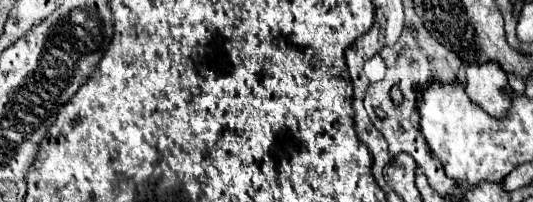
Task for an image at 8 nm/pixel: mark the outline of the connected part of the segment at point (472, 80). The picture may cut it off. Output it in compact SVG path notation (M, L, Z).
M496 61L492 63L474 63L468 67L466 73L466 91L468 97L480 105L484 111L492 113L492 117L502 117L504 111L510 107L510 99L506 97L508 79L504 69Z

